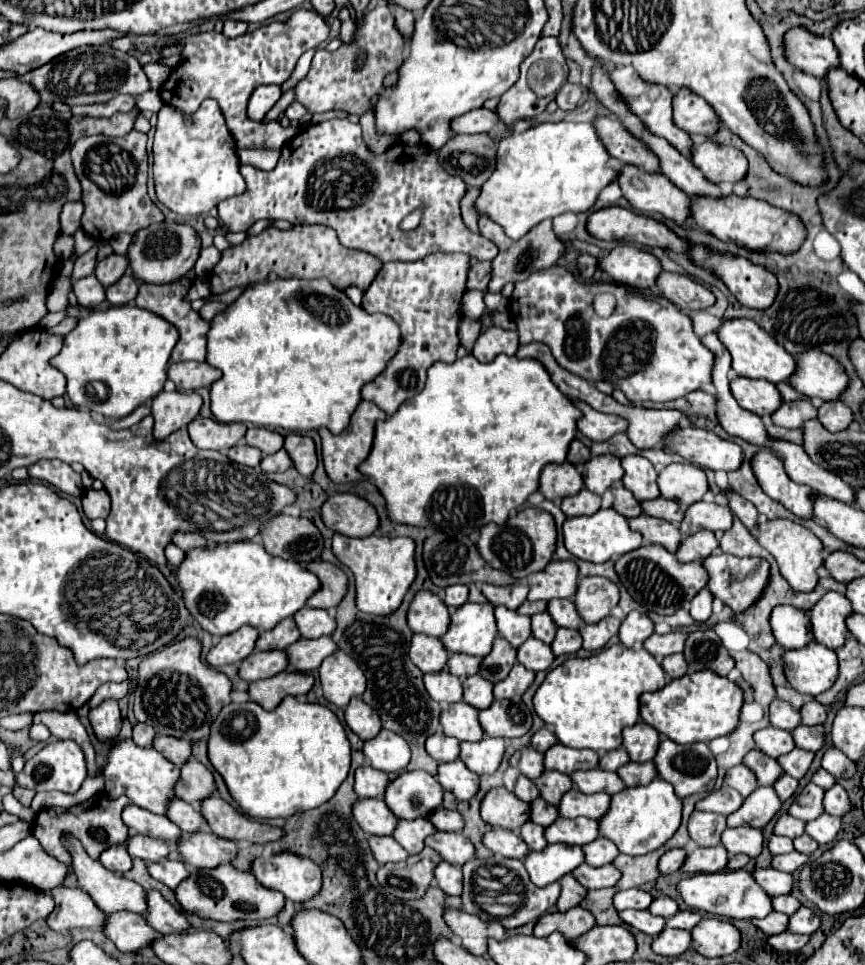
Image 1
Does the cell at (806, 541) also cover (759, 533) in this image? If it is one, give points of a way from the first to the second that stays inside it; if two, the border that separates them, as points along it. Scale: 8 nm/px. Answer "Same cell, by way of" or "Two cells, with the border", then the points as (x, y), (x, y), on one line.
Same cell, by way of (777, 546)

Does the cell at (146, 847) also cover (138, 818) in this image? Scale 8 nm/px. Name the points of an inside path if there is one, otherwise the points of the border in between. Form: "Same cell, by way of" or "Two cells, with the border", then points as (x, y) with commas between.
Two cells, with the border (129, 833), (145, 834), (149, 837), (159, 838), (161, 839), (161, 841), (167, 841), (167, 843), (170, 844)

